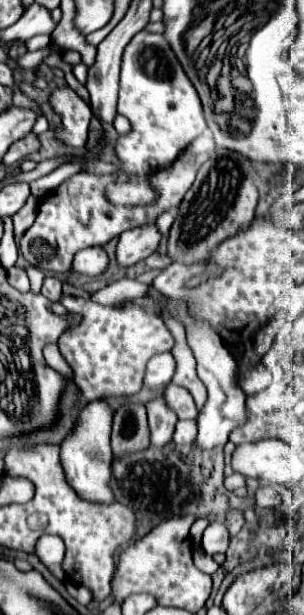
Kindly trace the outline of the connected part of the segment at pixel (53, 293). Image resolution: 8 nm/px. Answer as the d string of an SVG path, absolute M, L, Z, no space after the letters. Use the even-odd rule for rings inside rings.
M45 277L41 293L47 295L47 299L51 299L51 301L59 301L59 297L61 297L61 281L57 277Z

